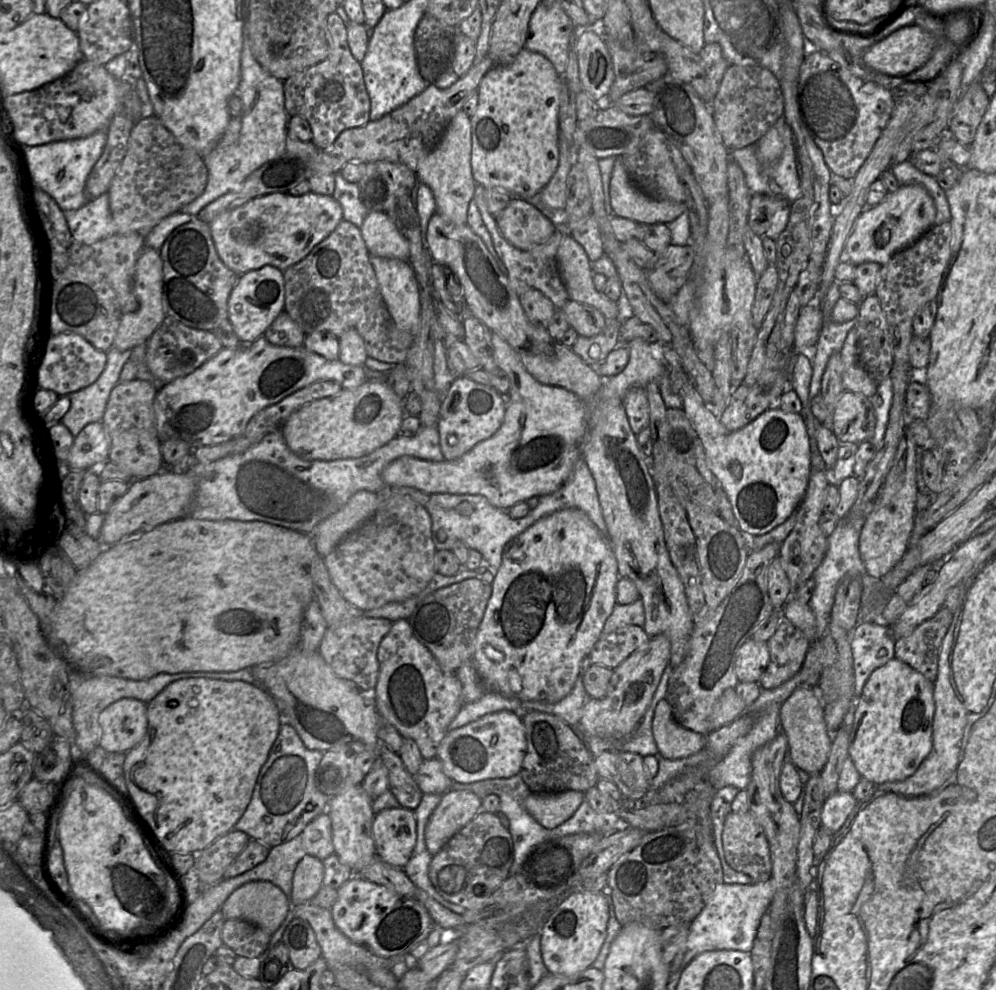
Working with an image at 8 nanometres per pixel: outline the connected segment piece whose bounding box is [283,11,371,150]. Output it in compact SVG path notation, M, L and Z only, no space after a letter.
M335 12L326 20L329 54L322 62L283 81L285 109L290 117L301 116L308 121L312 129L312 143L320 150L332 146L338 136L347 129L364 126L370 121L370 98L363 78L361 62L352 55L347 36L347 25Z

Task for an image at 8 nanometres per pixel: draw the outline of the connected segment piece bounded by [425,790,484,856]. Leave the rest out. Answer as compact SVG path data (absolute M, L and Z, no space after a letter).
M449 790L432 813L426 828L425 842L434 856L482 810L482 799L466 790Z

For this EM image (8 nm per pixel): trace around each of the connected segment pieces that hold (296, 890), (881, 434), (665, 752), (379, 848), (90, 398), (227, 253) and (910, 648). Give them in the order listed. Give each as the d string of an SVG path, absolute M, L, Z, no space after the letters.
M304 856L293 873L292 892L289 897L291 906L309 902L323 886L323 878L323 862L314 856Z
M889 376L878 384L877 392L869 399L873 404L876 418L875 430L870 442L878 451L883 446L893 399L893 384Z
M667 699L659 701L652 721L652 733L658 747L659 754L668 759L680 759L694 755L706 747L707 736L681 726L674 718Z
M400 806L378 812L373 820L373 838L378 858L394 867L404 868L417 840L414 811Z
M113 347L106 352L106 365L91 385L69 394L70 408L61 423L76 437L89 423L102 422L109 395L116 384L124 364L130 359L131 350L119 351Z
M311 191L300 196L274 193L256 197L220 214L209 224L209 228L221 261L230 270L242 275L264 266L285 271L303 260L342 220L342 207L332 195Z
M942 607L932 618L918 625L910 635L895 642L894 657L934 683L942 641L952 620L951 611Z

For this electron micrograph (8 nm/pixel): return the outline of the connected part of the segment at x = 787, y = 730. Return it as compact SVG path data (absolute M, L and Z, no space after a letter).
M797 688L780 711L781 729L788 739L788 759L808 774L823 770L831 749L832 734L824 721L823 708L817 688Z

